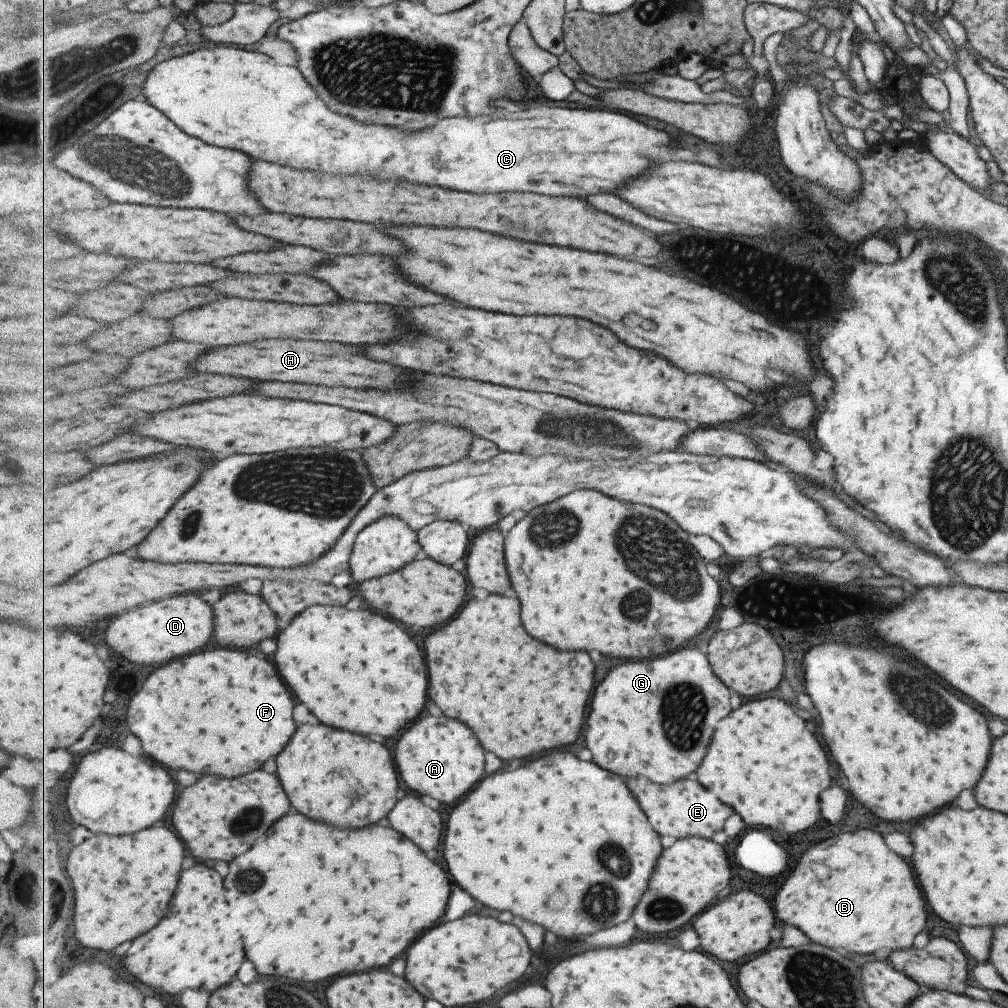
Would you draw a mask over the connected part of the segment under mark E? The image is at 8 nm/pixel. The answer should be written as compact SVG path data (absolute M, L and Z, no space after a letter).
M638 776L627 780L629 788L633 788L633 794L637 800L641 800L641 808L649 812L649 820L653 820L653 828L665 838L685 838L685 836L703 836L711 838L721 830L729 816L733 816L732 807L723 806L723 802L713 796L709 790L705 790L697 780L679 780L671 786L661 786L651 782L649 778Z

